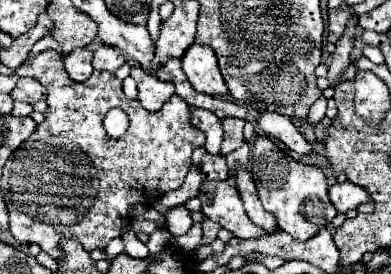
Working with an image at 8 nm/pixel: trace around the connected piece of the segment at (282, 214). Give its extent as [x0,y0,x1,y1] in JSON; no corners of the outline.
[249,136,337,242]

